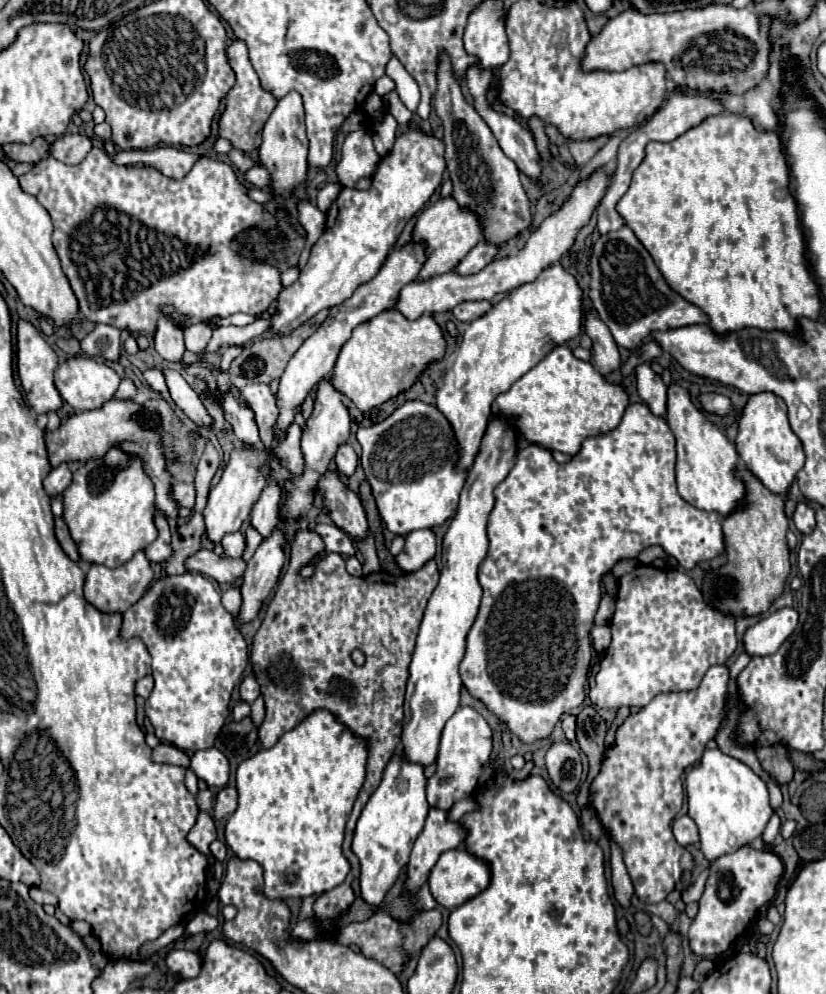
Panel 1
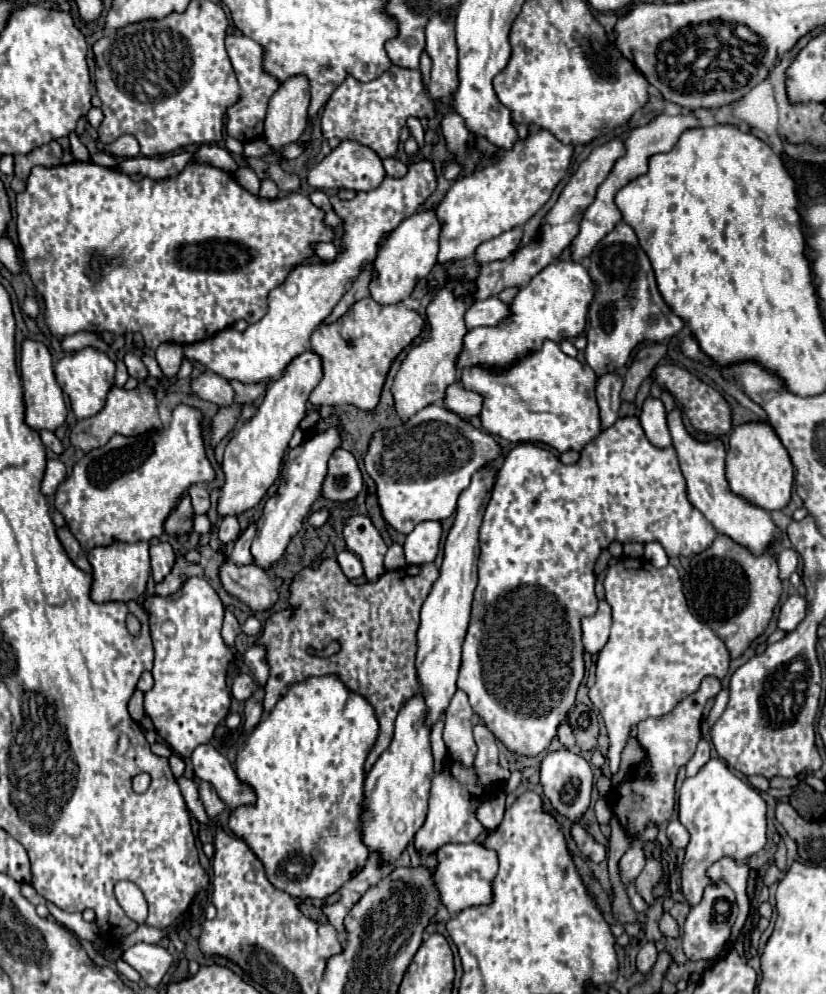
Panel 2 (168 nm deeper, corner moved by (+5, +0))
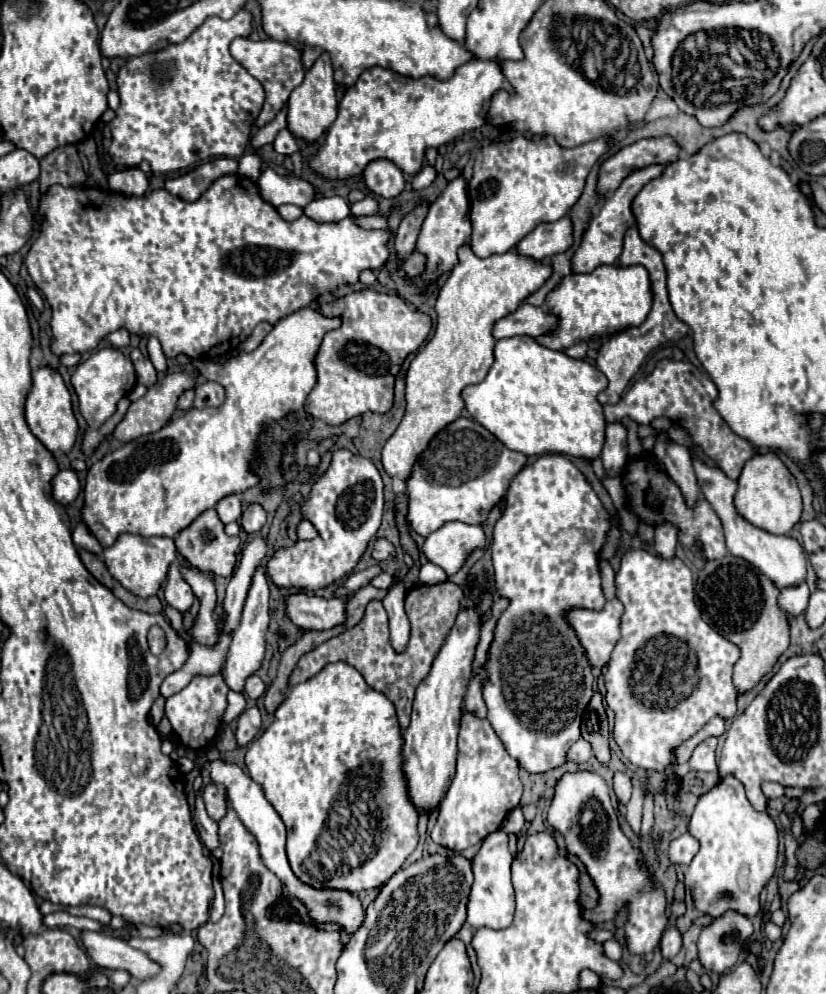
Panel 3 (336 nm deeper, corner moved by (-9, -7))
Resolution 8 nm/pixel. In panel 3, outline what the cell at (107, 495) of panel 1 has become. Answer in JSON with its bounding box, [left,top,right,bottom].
[82,308,340,548]

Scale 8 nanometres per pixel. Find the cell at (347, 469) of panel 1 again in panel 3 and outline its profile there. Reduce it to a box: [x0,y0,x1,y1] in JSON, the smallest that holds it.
[266,450,382,592]

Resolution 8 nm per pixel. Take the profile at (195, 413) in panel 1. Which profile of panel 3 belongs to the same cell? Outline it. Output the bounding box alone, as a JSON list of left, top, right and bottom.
[148,336,166,372]

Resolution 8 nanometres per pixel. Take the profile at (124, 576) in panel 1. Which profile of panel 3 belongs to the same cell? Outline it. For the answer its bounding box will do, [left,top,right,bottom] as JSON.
[104,534,178,598]

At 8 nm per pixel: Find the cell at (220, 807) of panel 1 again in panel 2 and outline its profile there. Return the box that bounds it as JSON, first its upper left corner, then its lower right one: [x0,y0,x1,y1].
[198,781,226,819]

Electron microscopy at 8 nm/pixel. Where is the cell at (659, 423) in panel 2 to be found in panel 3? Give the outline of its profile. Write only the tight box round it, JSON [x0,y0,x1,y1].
[654,434,700,506]

